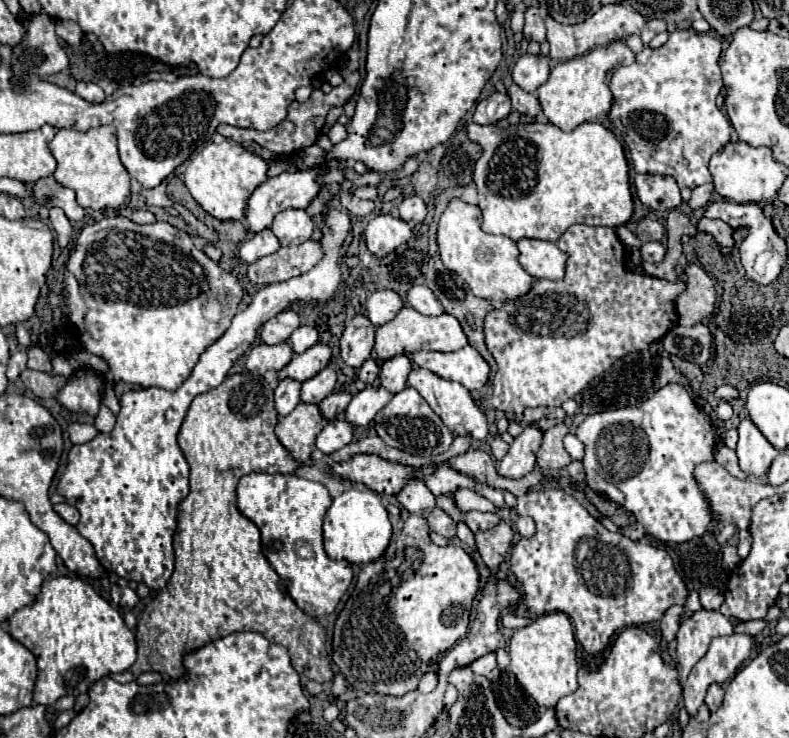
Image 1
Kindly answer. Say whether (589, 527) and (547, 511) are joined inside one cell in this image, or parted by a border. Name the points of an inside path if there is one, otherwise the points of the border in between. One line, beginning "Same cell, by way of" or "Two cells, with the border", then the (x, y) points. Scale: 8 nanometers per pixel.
Same cell, by way of (574, 530), (549, 522)

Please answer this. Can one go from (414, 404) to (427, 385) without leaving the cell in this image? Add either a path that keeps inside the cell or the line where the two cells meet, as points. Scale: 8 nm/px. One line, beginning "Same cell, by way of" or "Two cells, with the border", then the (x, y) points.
Two cells, with the border (407, 386), (413, 387), (422, 395), (426, 403), (432, 408), (432, 411), (440, 416), (444, 425), (448, 426), (454, 437)

